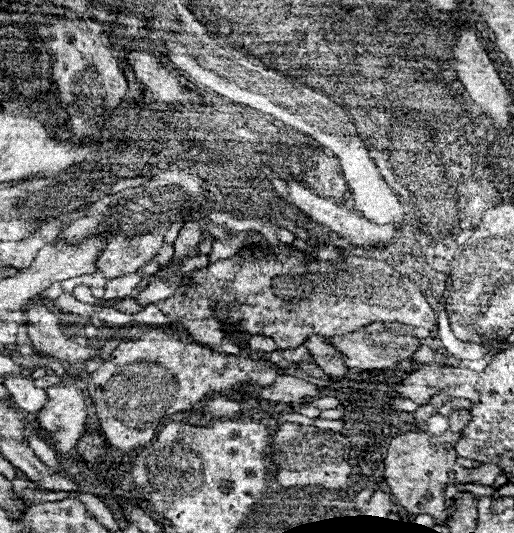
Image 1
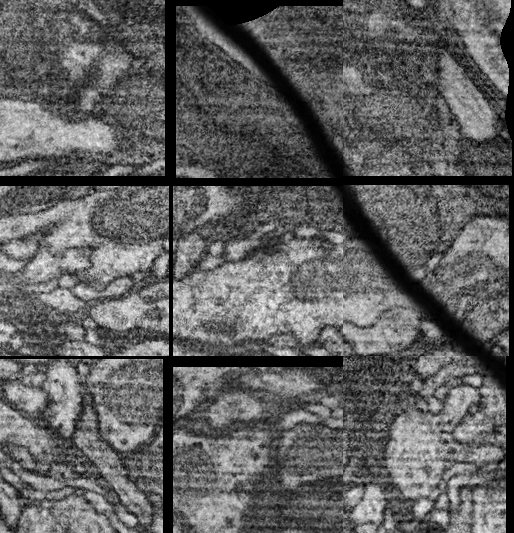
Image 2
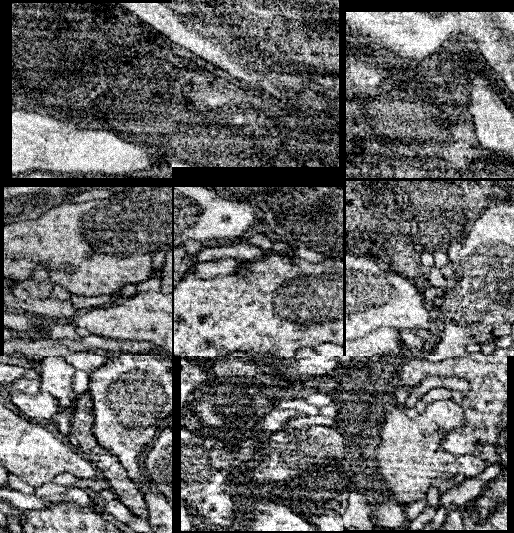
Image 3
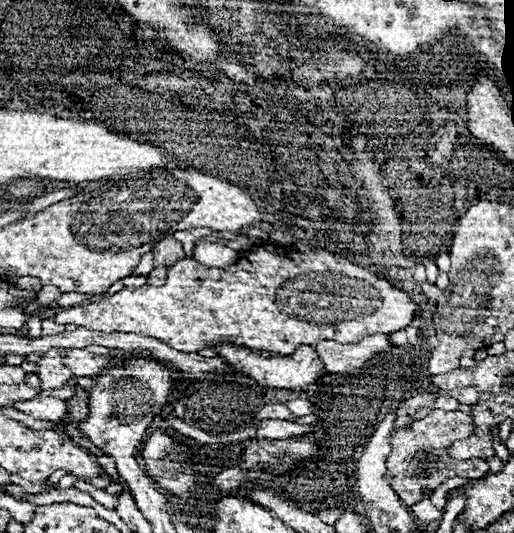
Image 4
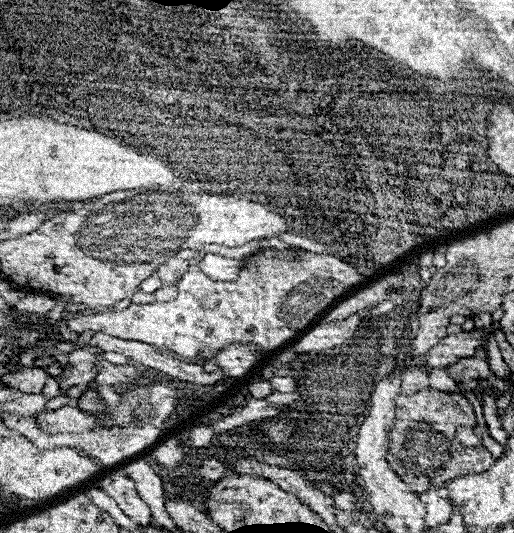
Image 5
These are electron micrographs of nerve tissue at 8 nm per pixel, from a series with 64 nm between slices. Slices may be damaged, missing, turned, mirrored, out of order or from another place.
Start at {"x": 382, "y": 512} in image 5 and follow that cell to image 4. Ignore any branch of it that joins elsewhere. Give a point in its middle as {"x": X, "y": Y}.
{"x": 393, "y": 522}

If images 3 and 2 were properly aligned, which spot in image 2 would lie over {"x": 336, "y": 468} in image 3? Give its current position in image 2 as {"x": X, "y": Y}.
{"x": 339, "y": 472}

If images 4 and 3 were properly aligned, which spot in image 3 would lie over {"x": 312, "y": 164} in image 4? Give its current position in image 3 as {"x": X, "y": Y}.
{"x": 315, "y": 147}

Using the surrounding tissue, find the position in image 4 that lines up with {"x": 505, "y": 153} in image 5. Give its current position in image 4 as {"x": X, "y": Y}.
{"x": 487, "y": 132}

